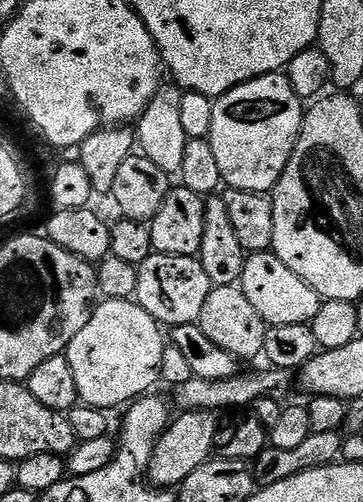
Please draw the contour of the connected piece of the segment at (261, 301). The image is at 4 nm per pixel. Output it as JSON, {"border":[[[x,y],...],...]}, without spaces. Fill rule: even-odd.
{"border":[[[271,250],[253,252],[245,259],[238,287],[246,294],[250,306],[254,306],[254,310],[258,310],[258,314],[262,314],[265,324],[269,326],[311,324],[322,303],[322,297],[313,288],[306,286],[306,282],[302,282],[302,278],[298,278],[298,274],[294,274],[294,270],[290,270],[290,266],[285,266],[282,258],[278,258],[276,253]]]}

